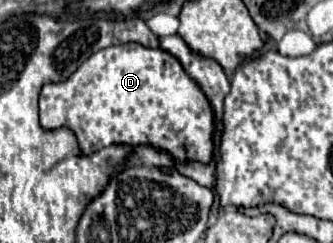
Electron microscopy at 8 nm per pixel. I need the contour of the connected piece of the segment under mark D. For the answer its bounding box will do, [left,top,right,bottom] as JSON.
[39,43,215,165]

